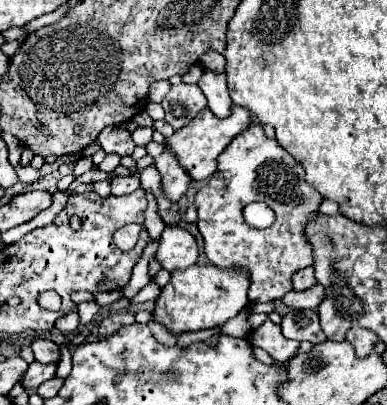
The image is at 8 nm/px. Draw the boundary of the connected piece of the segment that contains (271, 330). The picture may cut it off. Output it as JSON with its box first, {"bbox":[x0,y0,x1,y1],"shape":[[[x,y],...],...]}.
{"bbox":[249,320,299,362],"shape":[[[265,320],[259,328],[255,328],[249,336],[253,346],[263,348],[265,352],[269,352],[273,356],[273,360],[283,362],[291,356],[295,356],[295,352],[299,350],[299,342],[295,340],[287,340],[285,336],[281,336],[281,328],[277,324],[273,324],[271,320]]]}

